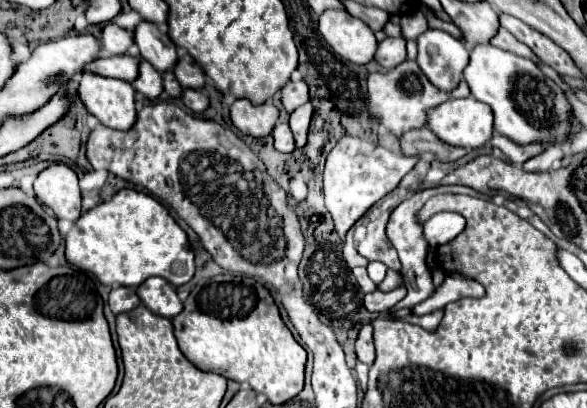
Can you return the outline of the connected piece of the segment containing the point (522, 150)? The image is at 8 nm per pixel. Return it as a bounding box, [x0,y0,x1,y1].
[491,136,541,164]

